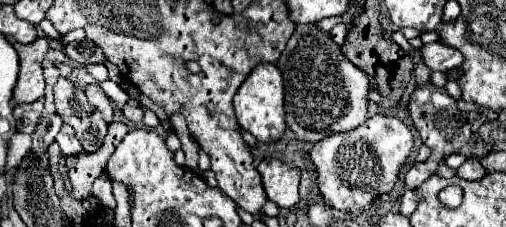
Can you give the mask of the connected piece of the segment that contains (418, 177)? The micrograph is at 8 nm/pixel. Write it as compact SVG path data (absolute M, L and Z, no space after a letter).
M432 82L422 84L422 86L420 84L414 86L414 92L410 94L410 100L408 100L408 112L410 112L412 124L416 126L420 138L432 150L432 154L430 154L430 158L426 162L414 164L404 176L404 190L414 190L428 176L436 174L440 158L444 158L448 154L454 154L454 152L460 152L460 148L464 144L468 144L468 140L472 136L472 124L468 120L468 112L458 110L456 100L446 92L446 88L436 88Z

